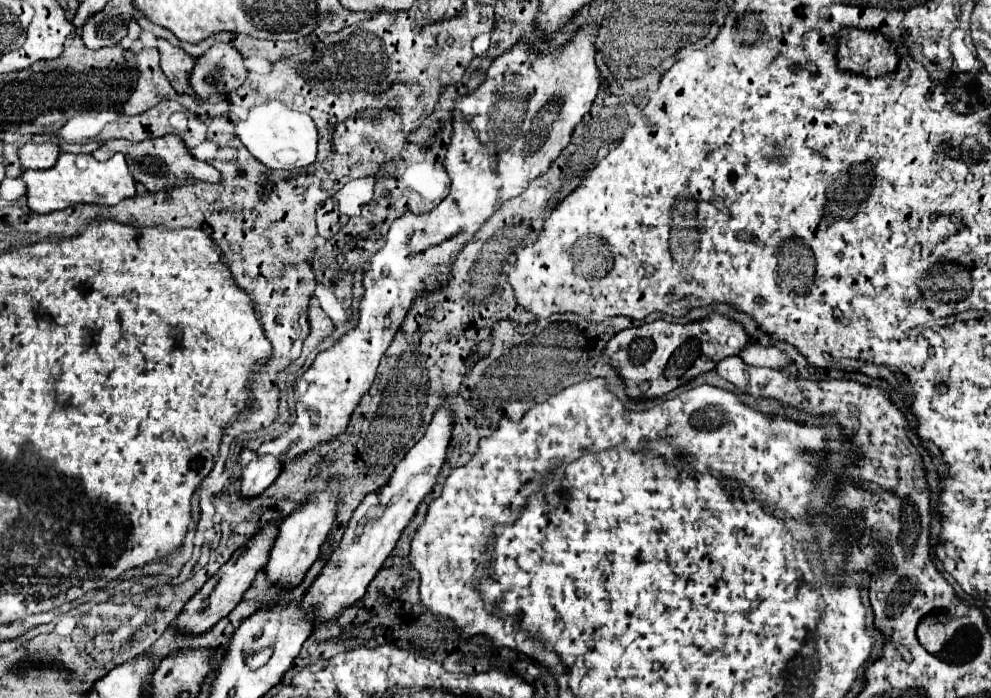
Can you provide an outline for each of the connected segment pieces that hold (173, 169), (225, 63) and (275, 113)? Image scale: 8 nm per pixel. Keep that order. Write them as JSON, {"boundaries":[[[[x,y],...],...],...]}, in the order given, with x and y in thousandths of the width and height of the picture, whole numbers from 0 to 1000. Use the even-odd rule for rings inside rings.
{"boundaries":[[[[163,195],[163,198],[151,198],[143,203],[131,203],[131,201],[109,201],[105,203],[93,223],[97,229],[109,229],[117,218],[127,223],[129,241],[137,261],[141,261],[149,275],[161,275],[161,272],[172,272],[178,266],[184,266],[188,258],[198,258],[198,261],[208,261],[208,264],[218,264],[224,261],[222,246],[212,238],[210,232],[204,232],[196,226],[186,206],[182,195]]],[[[216,63],[198,86],[192,123],[204,143],[210,143],[212,135],[230,138],[246,120],[248,106],[250,100],[246,97],[246,83],[238,69],[230,63]]],[[[268,146],[252,155],[250,169],[238,178],[238,192],[250,218],[272,244],[307,241],[313,238],[321,221],[321,186],[317,172],[307,160],[289,155],[285,146]]]]}

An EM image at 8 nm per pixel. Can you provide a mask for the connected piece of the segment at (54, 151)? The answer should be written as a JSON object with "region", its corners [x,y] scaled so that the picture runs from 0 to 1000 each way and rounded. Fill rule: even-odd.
{"region":[[[46,203],[46,206],[24,206],[18,215],[20,223],[20,235],[26,244],[34,244],[34,241],[52,241],[59,229],[61,221],[61,209],[54,203]]]}

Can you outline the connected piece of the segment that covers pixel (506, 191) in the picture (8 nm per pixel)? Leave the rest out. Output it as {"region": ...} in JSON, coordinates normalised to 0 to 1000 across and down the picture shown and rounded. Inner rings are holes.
{"region":[[[601,40],[585,43],[579,57],[569,66],[563,77],[543,80],[535,72],[531,60],[523,60],[515,74],[507,77],[496,89],[490,106],[490,117],[470,138],[460,143],[458,158],[458,195],[452,212],[448,241],[454,249],[456,269],[454,278],[432,307],[420,309],[410,304],[394,324],[390,352],[375,367],[373,387],[367,390],[367,427],[363,433],[363,461],[357,473],[347,479],[343,490],[339,490],[333,501],[323,504],[317,521],[305,536],[297,550],[299,567],[299,605],[279,630],[266,633],[260,648],[262,653],[279,653],[283,662],[299,659],[311,645],[317,645],[335,628],[343,625],[351,613],[351,602],[359,587],[365,564],[375,553],[379,544],[379,530],[383,513],[387,510],[390,499],[394,496],[398,479],[402,476],[404,464],[408,461],[416,433],[420,424],[444,418],[456,387],[456,378],[462,361],[472,350],[472,344],[486,327],[486,321],[515,284],[525,281],[529,269],[557,238],[557,232],[569,218],[575,206],[579,183],[585,178],[589,163],[595,158],[601,135],[603,135],[603,95],[599,89],[599,57]]]}

